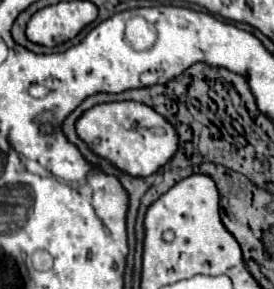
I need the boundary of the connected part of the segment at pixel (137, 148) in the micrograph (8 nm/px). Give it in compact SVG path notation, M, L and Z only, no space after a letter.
M137 101L95 105L77 121L77 133L97 155L109 159L115 167L133 177L153 175L157 169L167 165L179 149L179 135L175 127L169 125L169 121L165 121L165 117L155 109Z

